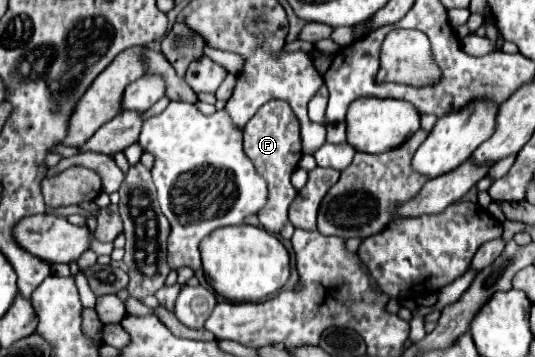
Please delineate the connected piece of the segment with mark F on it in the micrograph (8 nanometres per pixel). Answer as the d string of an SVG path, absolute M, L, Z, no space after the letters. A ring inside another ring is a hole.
M270 100L268 104L260 106L260 110L244 126L244 152L252 160L256 172L268 184L268 200L256 216L258 216L260 224L264 226L264 230L268 230L272 234L280 234L280 230L288 222L288 206L292 204L292 200L298 194L298 190L290 184L290 176L298 168L298 162L302 158L300 124L298 124L292 108L288 108L288 102Z

